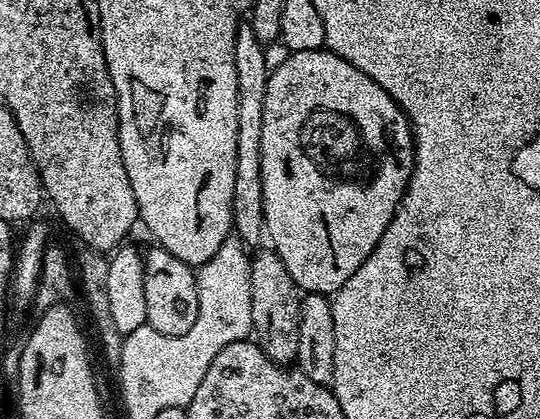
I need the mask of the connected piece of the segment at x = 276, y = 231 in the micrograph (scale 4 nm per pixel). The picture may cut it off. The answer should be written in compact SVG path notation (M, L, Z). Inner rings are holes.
M321 49L319 51L293 51L288 61L268 76L266 85L266 109L262 113L262 197L264 198L264 226L271 250L275 251L286 270L293 277L301 292L314 295L331 296L339 287L346 285L350 277L370 257L370 253L378 245L382 233L386 233L386 225L394 217L398 205L404 196L404 190L412 176L412 167L416 164L416 148L412 138L412 125L405 117L404 111L393 101L366 73L359 71L350 61L338 57L334 52Z

